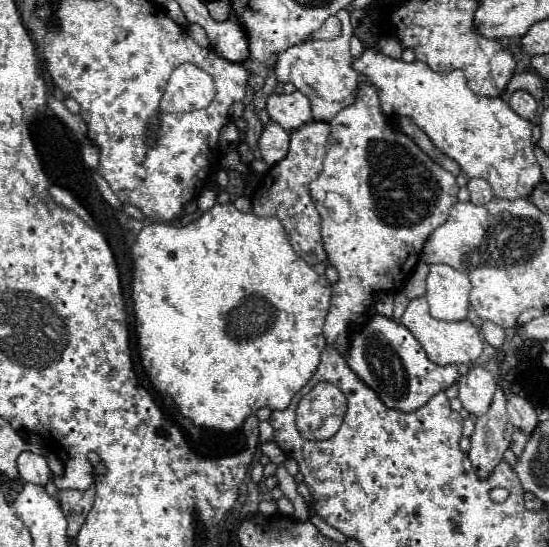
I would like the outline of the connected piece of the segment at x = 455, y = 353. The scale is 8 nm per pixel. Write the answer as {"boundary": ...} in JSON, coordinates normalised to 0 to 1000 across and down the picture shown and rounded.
{"boundary":[[[758,543],[747,550],[740,572],[732,576],[732,594],[740,594],[747,601],[747,609],[754,609],[754,616],[761,620],[761,627],[769,631],[769,638],[776,642],[776,649],[783,653],[783,660],[791,660],[794,667],[838,667],[838,664],[860,664],[874,653],[878,638],[874,638],[874,612],[871,601],[849,583],[849,587],[831,587],[831,590],[812,590],[812,587],[798,587],[780,572],[780,554],[772,543]]]}

